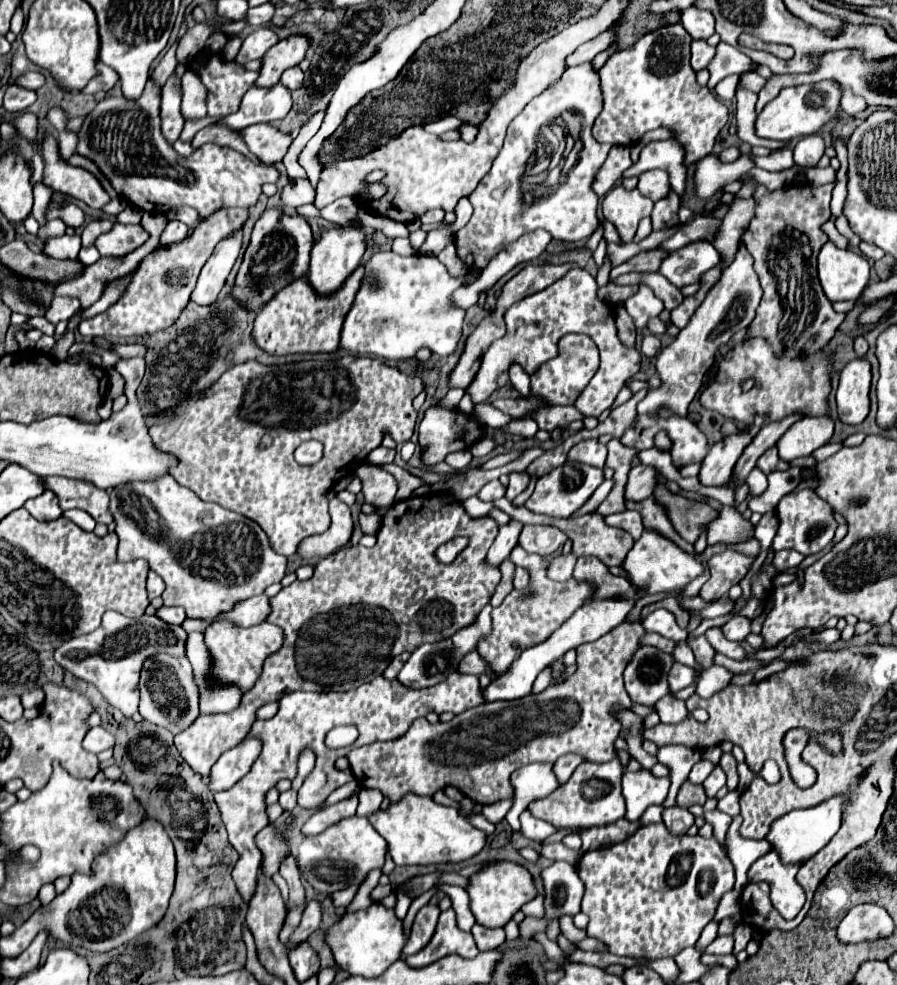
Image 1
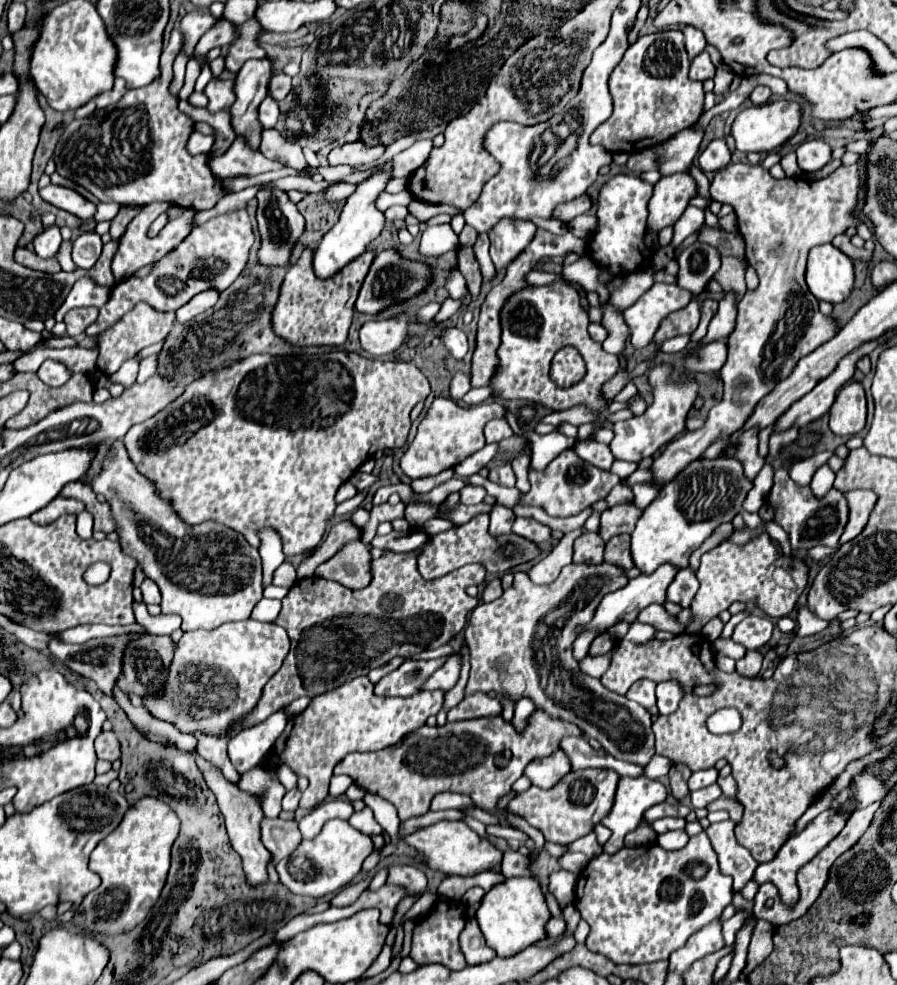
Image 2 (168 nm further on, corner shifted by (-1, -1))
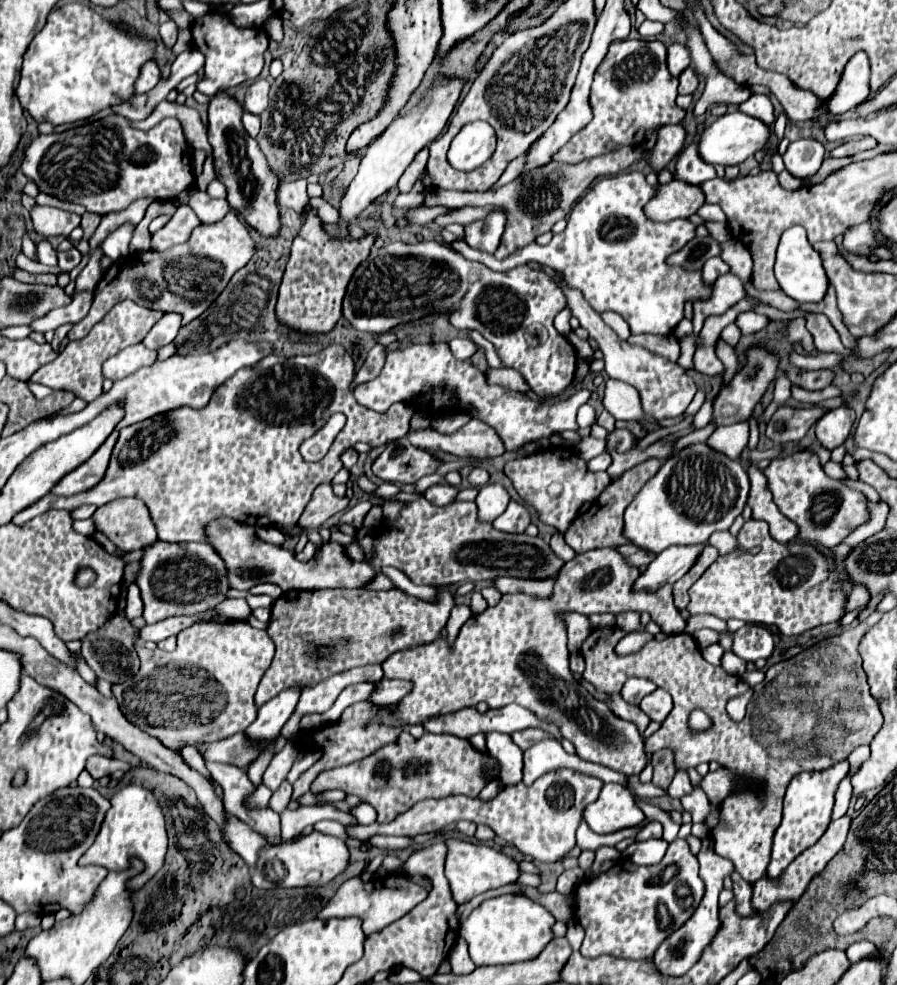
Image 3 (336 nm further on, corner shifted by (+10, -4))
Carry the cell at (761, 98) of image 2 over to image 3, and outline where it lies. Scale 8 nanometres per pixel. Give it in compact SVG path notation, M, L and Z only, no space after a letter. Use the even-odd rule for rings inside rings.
M753 94L747 102L743 102L739 106L739 110L743 114L749 114L753 118L759 118L761 122L767 122L767 126L771 126L775 122L775 116L773 116L773 104L767 96L763 94Z

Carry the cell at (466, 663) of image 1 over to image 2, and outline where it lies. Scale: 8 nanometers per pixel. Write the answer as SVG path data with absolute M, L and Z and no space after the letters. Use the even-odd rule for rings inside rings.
M454 653L426 683L422 689L442 689L450 691L458 679L460 679L460 669L462 669L462 657L460 653Z

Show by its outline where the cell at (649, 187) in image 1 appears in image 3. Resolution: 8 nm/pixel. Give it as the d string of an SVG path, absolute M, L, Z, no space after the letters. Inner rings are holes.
M669 182L657 186L657 196L645 206L645 214L655 222L671 222L675 218L689 218L705 204L705 194L699 186L687 182Z

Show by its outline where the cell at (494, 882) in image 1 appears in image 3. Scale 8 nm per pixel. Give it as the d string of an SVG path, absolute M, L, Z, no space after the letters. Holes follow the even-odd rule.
M499 896L485 900L461 924L461 938L469 946L469 956L475 966L497 966L533 960L553 940L553 914L527 896Z

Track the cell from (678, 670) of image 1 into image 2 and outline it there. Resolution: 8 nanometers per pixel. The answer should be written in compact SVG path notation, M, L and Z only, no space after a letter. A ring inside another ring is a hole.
M676 679L670 681L662 681L656 687L656 707L660 711L660 715L670 715L678 709L678 703L682 699L682 685Z

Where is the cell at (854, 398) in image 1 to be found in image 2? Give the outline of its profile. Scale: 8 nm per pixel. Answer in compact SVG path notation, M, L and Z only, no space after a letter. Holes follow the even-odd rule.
M860 381L846 383L830 409L830 429L836 435L856 435L866 425L866 395Z

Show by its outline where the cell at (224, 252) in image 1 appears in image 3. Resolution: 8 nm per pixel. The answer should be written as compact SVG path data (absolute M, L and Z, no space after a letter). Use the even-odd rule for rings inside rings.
M165 314L143 338L143 344L151 350L157 350L161 346L167 346L169 342L175 340L177 332L181 326L181 316L179 314Z

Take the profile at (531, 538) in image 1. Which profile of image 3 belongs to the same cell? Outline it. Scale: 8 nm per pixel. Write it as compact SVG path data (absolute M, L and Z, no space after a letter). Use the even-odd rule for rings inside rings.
M511 500L507 510L499 518L495 518L493 528L501 530L501 532L525 532L529 522L531 522L529 510L523 504Z

